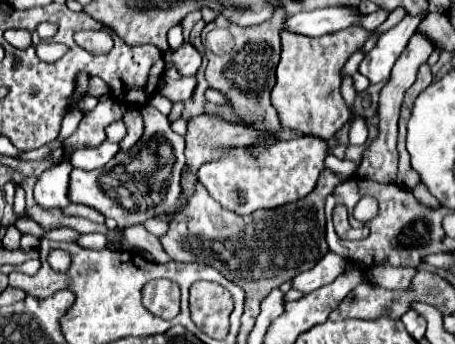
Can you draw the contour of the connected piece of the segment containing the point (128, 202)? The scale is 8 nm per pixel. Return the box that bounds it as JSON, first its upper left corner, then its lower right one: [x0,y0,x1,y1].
[70,105,184,227]

